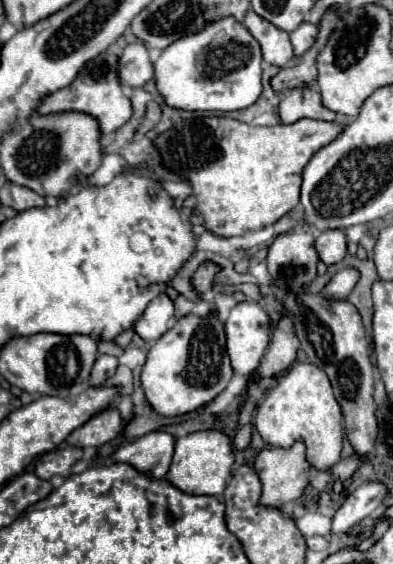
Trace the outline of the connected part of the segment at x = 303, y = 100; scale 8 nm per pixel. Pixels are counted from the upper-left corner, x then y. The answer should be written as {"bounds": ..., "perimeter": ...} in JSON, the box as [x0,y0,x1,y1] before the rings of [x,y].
{"bounds":[279,86,335,124],"perimeter":[[[315,86],[289,90],[279,104],[279,116],[283,124],[295,124],[297,120],[303,120],[303,118],[335,122],[335,112],[327,110],[321,104],[321,96]]]}

